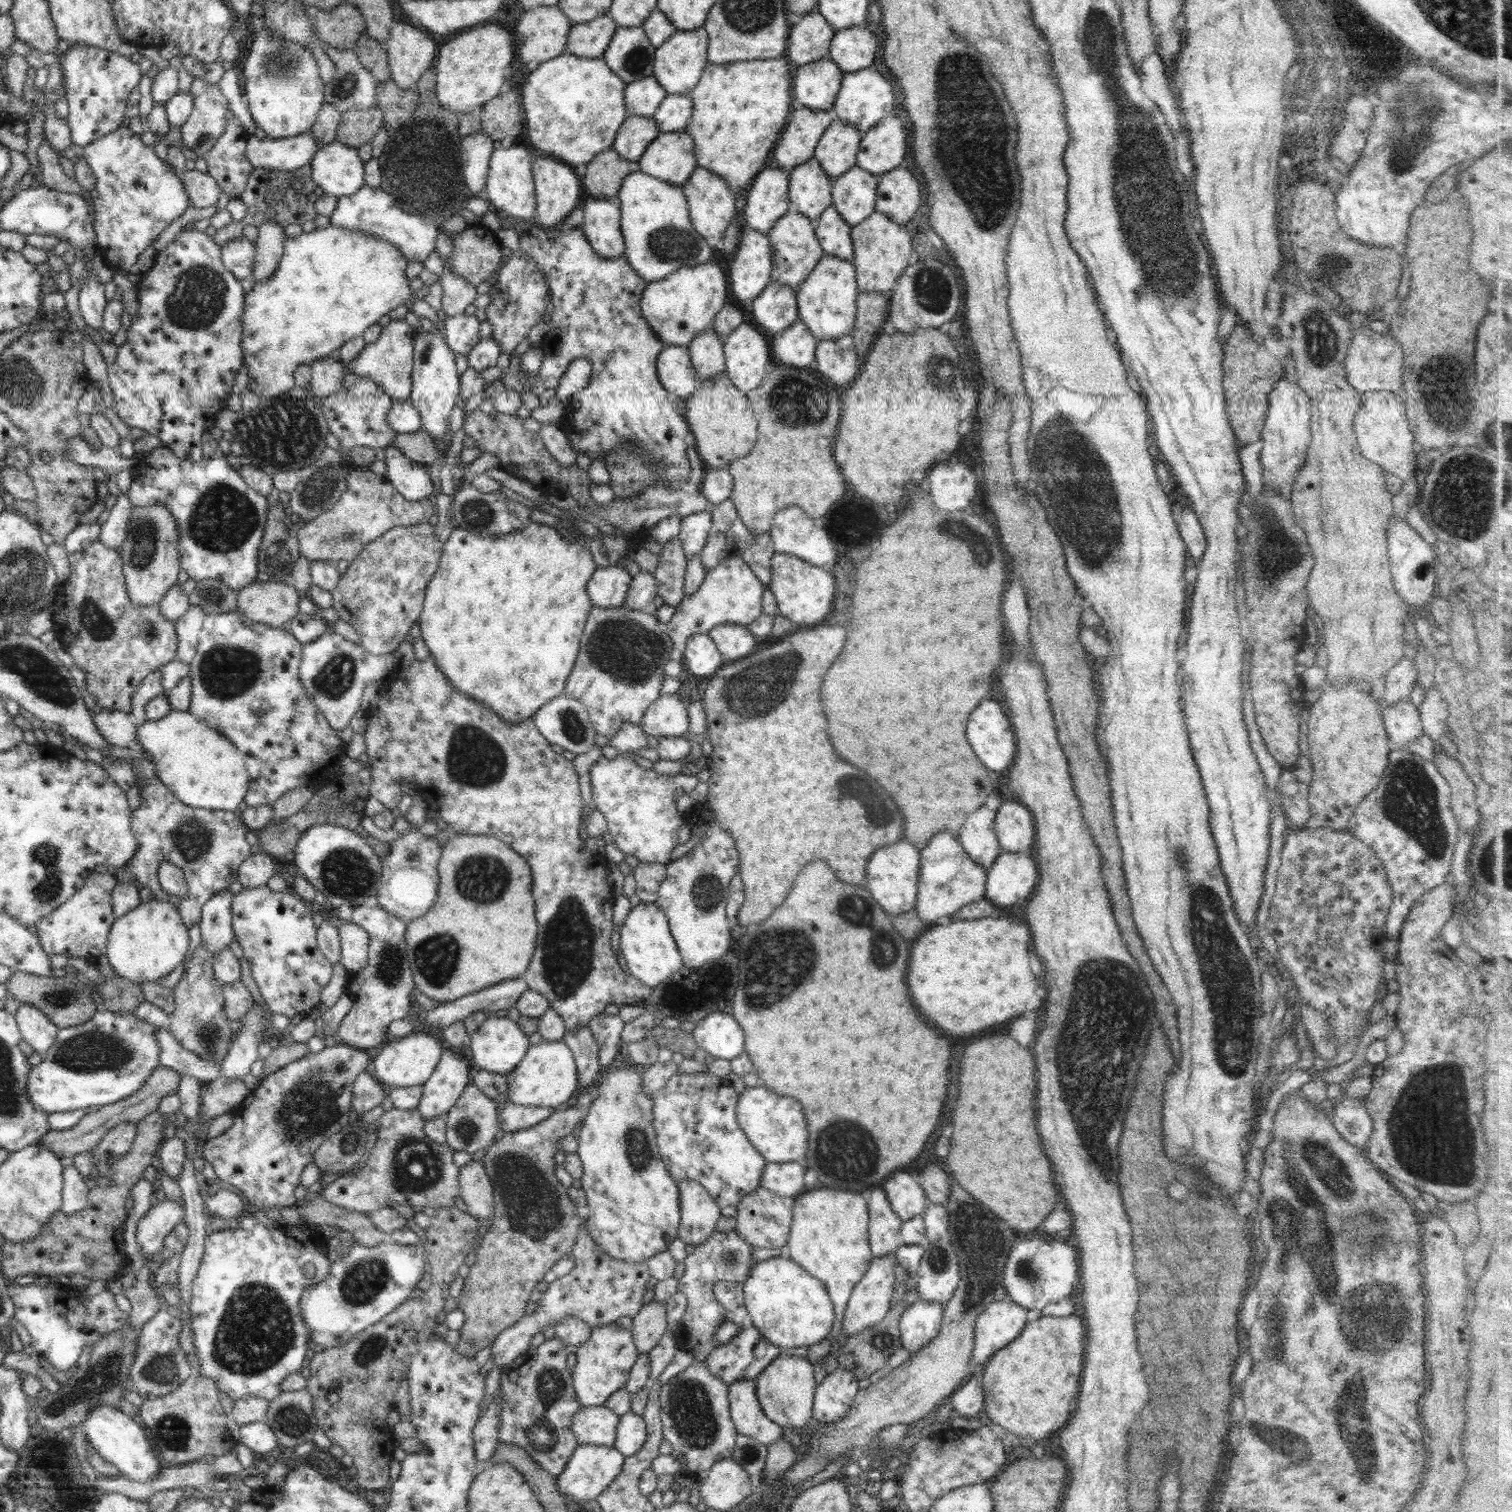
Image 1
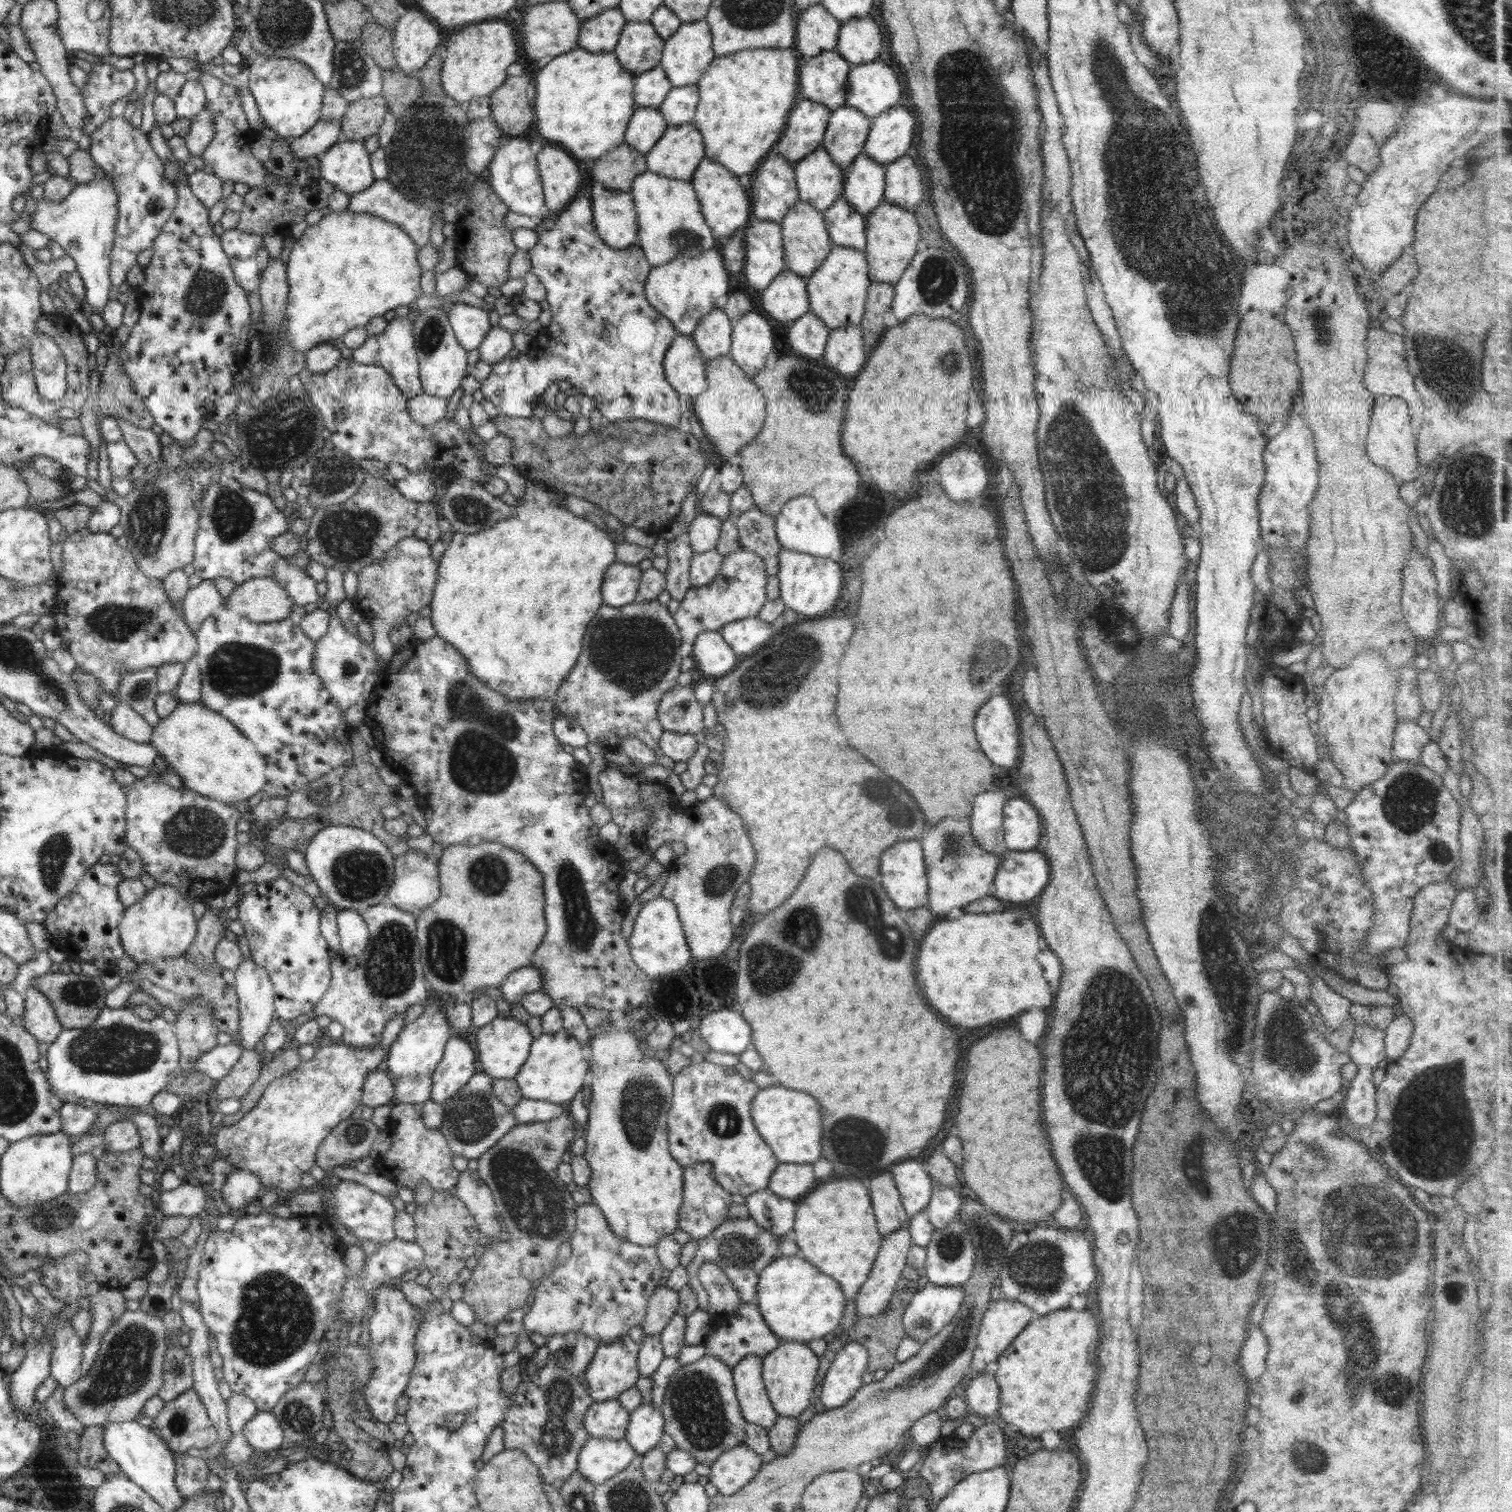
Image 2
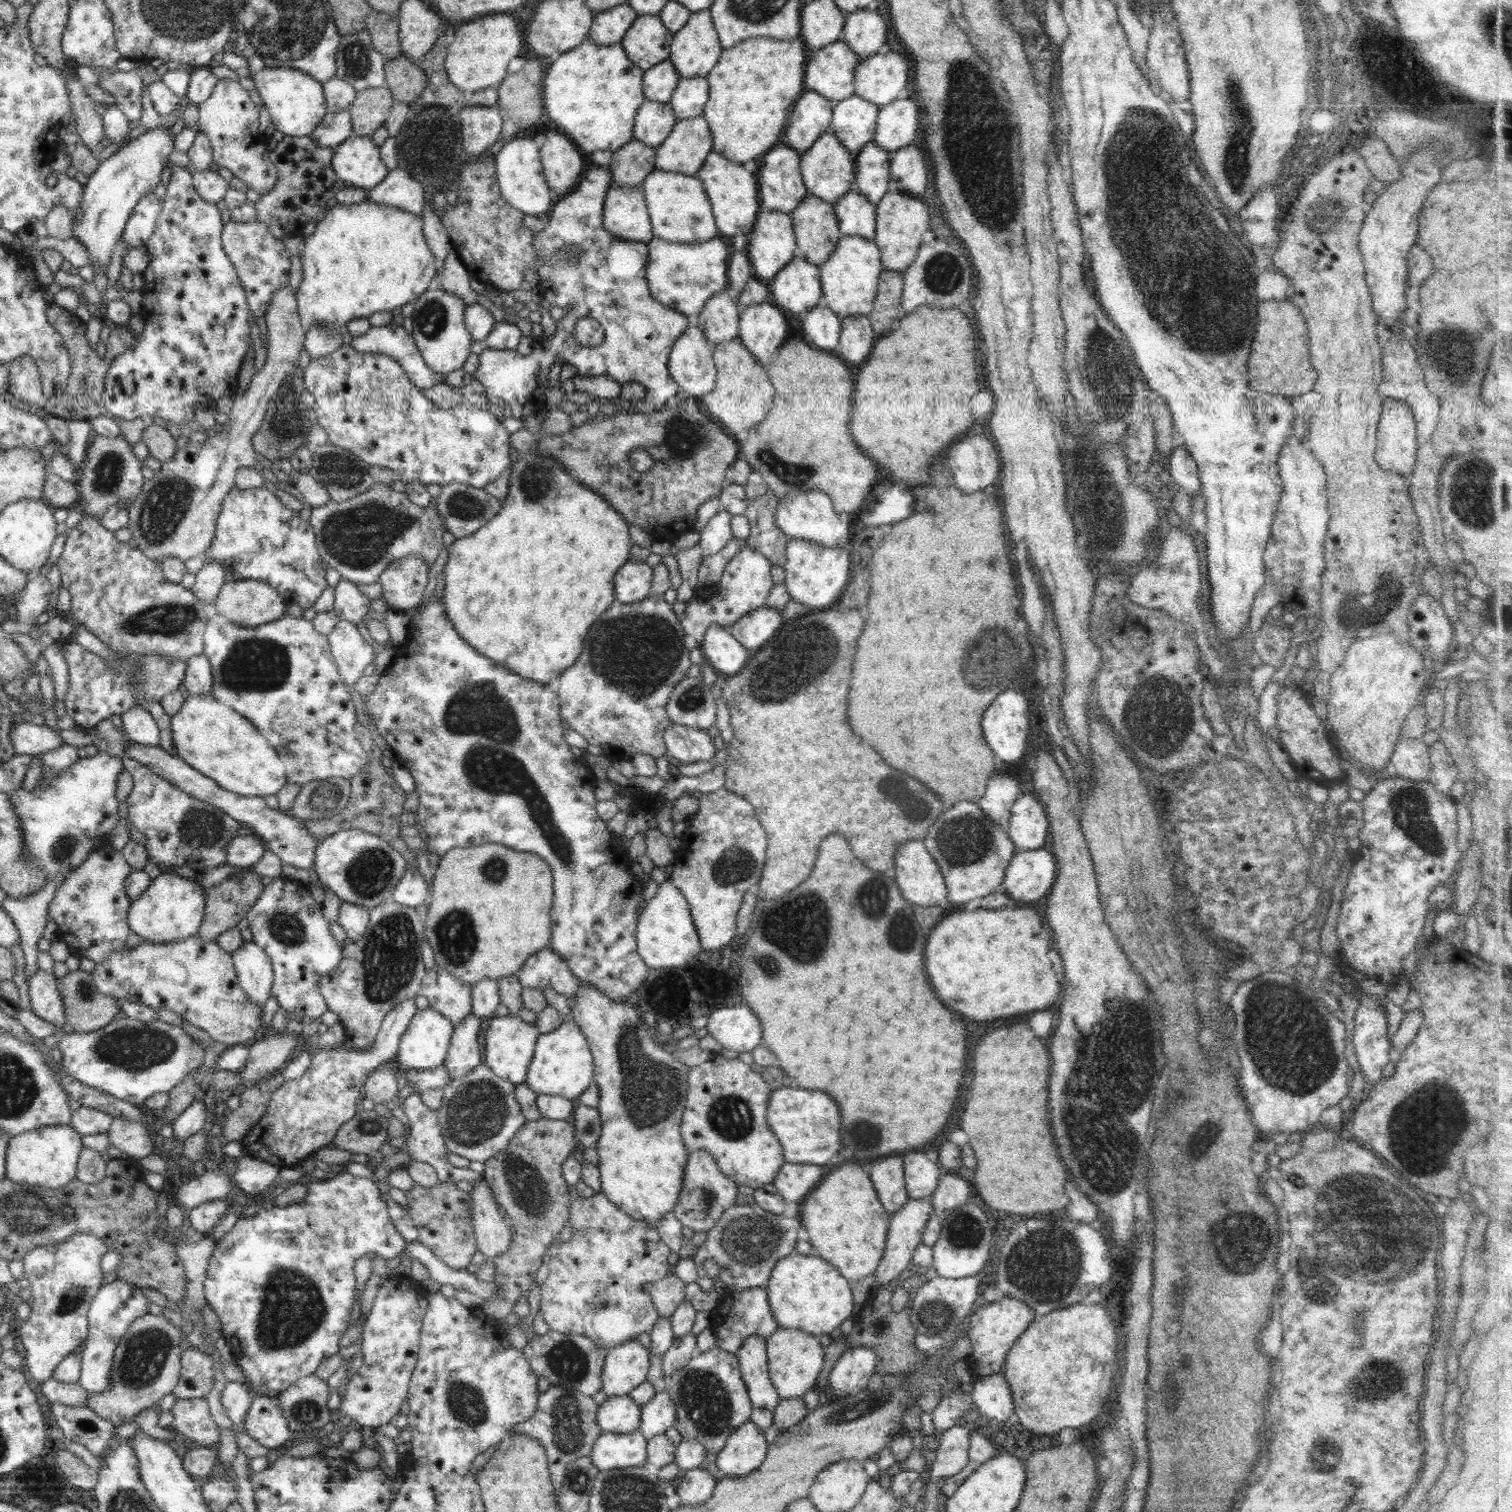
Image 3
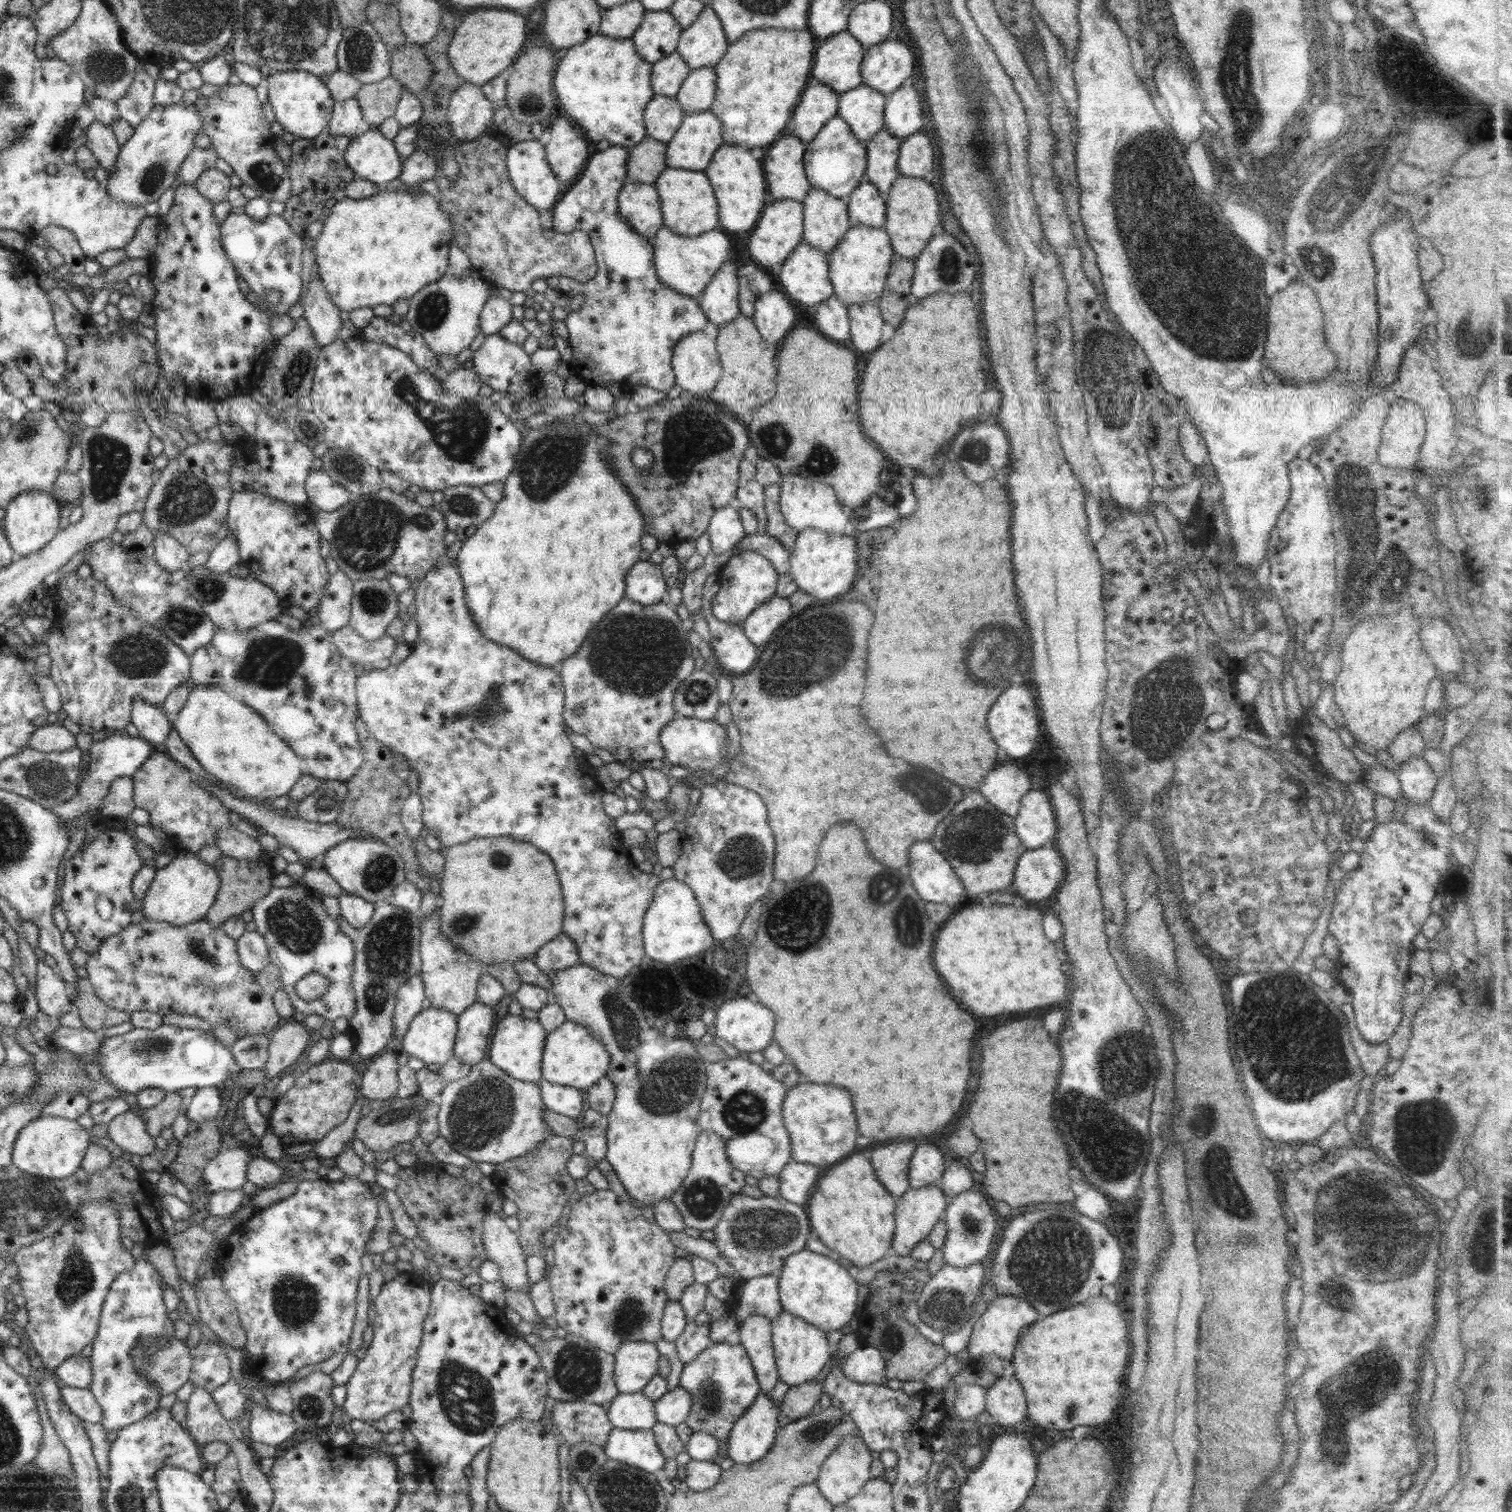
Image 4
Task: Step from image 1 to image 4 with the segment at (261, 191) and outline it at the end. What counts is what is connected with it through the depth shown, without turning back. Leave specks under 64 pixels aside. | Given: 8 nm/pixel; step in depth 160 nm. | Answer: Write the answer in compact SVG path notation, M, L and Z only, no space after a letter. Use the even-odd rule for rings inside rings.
M324 129L316 138L296 137L290 145L290 160L286 162L292 183L292 194L285 202L281 217L290 225L290 228L303 239L307 236L306 230L312 222L323 222L326 214L335 201L334 192L343 190L346 185L356 178L355 172L345 161L345 152L352 137L332 136Z

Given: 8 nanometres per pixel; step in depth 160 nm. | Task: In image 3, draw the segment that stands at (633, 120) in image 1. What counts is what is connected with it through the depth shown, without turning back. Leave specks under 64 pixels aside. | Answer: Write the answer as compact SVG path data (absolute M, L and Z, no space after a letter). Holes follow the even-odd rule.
M645 99L636 113L633 138L648 146L657 147L666 140L676 122L669 102Z

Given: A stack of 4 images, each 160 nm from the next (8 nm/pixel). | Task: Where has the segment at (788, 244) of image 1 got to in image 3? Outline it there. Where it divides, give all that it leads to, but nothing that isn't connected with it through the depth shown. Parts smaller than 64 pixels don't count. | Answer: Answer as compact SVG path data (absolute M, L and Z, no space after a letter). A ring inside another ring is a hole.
M808 195L791 212L791 217L797 240L793 258L804 258L818 266L826 262L843 236L833 205Z

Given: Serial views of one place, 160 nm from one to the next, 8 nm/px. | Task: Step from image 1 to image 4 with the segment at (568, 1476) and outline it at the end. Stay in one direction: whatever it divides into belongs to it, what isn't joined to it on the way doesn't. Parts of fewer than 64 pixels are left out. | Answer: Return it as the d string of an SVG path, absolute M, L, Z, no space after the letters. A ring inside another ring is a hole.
M613 1428L603 1448L609 1460L640 1468L653 1475L660 1476L668 1462L664 1452L658 1449L652 1430Z

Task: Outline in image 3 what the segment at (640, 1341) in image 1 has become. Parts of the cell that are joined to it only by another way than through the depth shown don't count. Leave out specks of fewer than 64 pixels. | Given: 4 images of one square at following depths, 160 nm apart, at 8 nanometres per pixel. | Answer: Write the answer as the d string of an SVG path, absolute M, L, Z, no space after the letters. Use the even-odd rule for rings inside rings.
M669 1273L662 1280L648 1286L648 1293L655 1305L659 1316L671 1317L685 1298L687 1283L680 1280L675 1274Z

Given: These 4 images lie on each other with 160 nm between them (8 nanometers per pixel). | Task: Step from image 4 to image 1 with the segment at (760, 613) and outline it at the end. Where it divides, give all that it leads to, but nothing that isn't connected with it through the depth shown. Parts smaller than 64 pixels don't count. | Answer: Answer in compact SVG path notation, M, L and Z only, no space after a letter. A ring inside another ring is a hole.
M723 624L712 628L709 635L710 638L716 643L720 654L724 657L725 664L742 659L743 656L749 655L752 651L756 650L756 647L759 645L762 646L762 644L755 638L747 626Z

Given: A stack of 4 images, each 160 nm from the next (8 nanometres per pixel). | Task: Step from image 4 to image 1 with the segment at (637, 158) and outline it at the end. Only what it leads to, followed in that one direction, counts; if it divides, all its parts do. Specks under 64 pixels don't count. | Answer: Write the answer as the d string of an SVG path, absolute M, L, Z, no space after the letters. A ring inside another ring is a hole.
M610 148L588 162L586 174L581 176L581 183L591 196L613 197L617 196L624 177L638 170L636 160L626 160Z

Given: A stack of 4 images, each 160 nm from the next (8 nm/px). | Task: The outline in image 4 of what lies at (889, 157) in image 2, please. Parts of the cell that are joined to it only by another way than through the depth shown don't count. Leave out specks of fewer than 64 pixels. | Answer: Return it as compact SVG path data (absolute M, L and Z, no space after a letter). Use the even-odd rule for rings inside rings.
M908 81L886 96L884 109L885 128L896 138L905 139L923 130L925 111L914 85Z

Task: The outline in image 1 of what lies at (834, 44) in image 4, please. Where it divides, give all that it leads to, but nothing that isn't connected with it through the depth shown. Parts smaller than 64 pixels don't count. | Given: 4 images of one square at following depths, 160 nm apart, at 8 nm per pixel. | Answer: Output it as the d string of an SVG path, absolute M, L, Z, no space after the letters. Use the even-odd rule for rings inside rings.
M825 58L796 68L792 79L793 98L802 106L831 112L844 72Z

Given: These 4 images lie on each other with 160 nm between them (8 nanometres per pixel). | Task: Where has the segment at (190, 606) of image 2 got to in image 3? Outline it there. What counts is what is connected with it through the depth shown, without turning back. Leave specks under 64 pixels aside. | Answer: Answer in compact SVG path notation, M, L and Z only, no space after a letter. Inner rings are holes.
M208 559L204 563L198 573L195 574L195 583L191 588L200 603L214 606L214 599L226 582L225 573L224 567L215 560Z

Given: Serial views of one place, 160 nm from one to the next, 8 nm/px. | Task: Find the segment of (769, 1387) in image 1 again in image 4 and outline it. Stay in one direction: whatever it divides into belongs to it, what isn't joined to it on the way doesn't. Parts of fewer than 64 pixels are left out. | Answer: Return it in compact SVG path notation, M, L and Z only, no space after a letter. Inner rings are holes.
M782 1312L771 1320L771 1335L779 1380L790 1387L814 1380L831 1358L833 1348L827 1333L789 1312Z

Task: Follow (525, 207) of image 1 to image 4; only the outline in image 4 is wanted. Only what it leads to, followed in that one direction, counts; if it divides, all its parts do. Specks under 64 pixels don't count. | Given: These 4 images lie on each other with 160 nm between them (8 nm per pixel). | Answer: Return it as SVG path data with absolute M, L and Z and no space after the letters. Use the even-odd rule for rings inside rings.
M537 138L524 140L509 146L506 155L506 168L514 190L536 210L551 210L560 199L564 186L556 178L546 160L545 146Z

